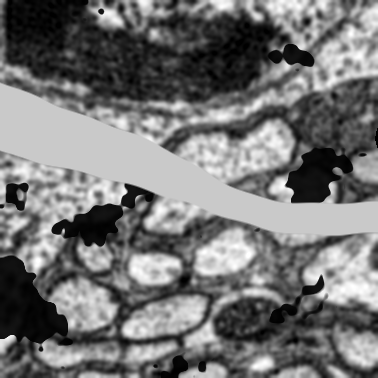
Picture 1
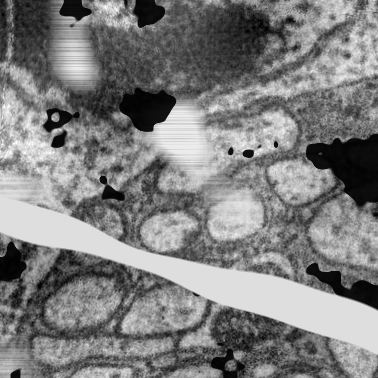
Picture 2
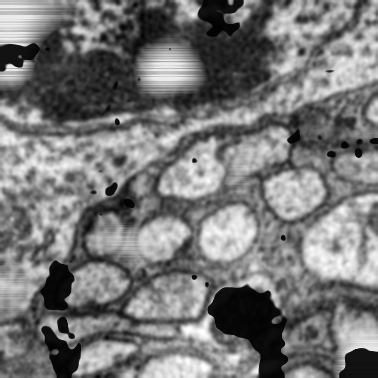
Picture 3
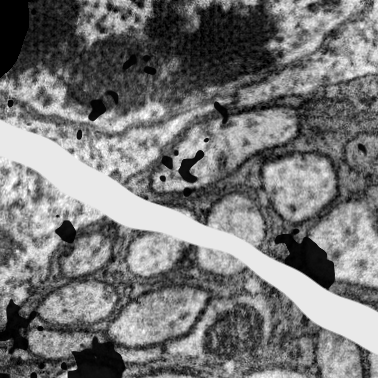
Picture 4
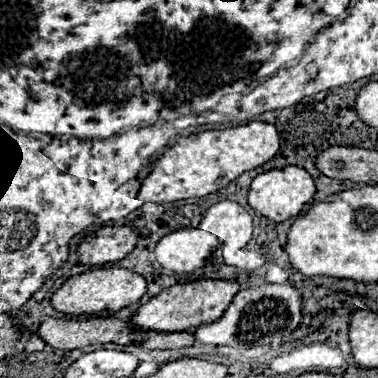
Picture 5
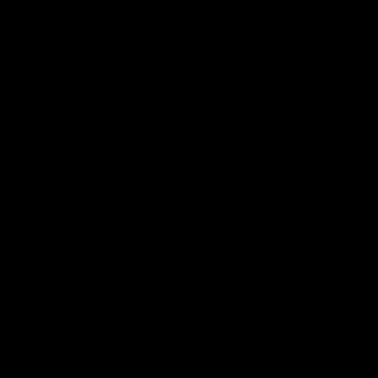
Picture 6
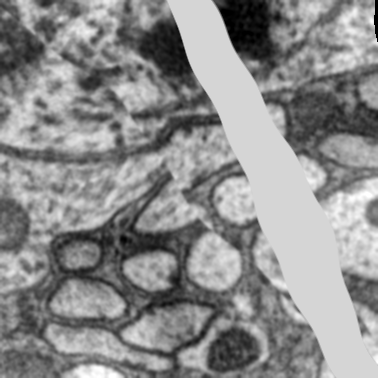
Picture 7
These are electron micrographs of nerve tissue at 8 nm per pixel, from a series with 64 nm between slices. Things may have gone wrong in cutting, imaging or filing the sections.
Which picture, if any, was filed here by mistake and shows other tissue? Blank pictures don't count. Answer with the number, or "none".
none

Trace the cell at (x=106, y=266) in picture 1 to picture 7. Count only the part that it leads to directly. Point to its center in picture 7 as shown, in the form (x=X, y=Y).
(x=80, y=255)

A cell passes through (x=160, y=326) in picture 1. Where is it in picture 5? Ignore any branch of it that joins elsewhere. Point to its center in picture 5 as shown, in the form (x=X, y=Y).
(x=183, y=307)

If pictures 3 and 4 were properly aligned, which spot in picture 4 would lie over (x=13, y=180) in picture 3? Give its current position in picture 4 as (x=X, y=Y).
(x=4, y=205)

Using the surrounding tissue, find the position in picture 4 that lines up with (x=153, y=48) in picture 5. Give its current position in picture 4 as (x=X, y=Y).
(x=164, y=45)

